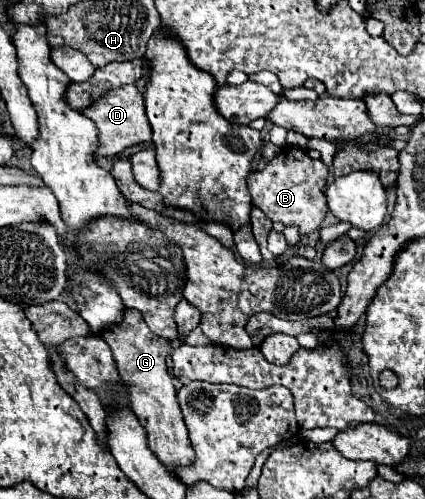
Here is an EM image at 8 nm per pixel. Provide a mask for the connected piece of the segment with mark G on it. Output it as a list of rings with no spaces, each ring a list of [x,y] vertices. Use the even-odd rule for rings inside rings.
[[[126,308],[126,320],[122,320],[122,328],[118,328],[118,332],[110,332],[110,336],[106,336],[106,344],[112,348],[120,378],[130,384],[130,408],[148,432],[150,450],[158,460],[162,460],[162,466],[166,466],[168,472],[176,476],[180,468],[194,464],[194,450],[188,440],[188,430],[182,420],[176,390],[166,366],[166,356],[172,352],[170,340],[154,336],[142,320],[142,314]]]

